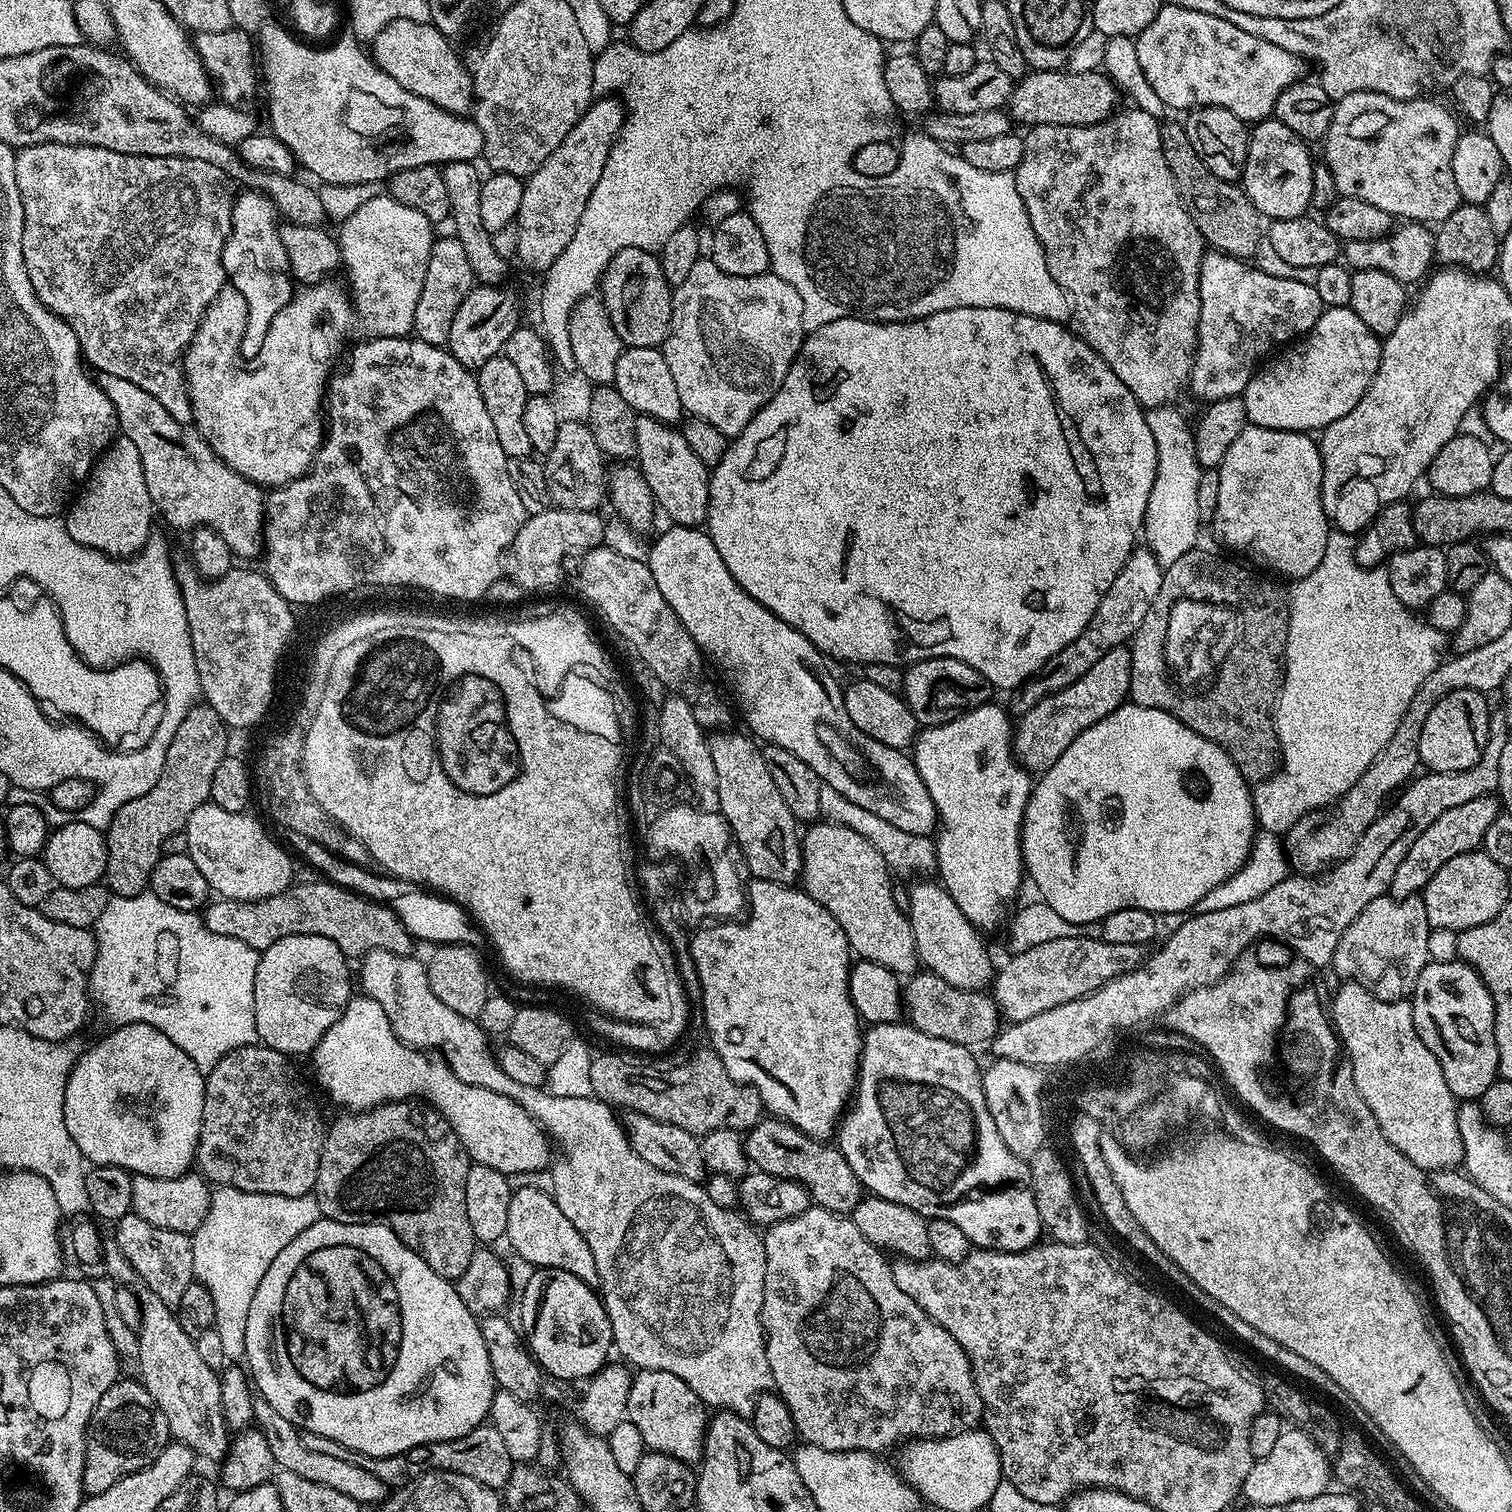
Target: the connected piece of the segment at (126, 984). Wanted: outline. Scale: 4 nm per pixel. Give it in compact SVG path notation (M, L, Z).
M150 890L140 892L136 896L112 896L108 901L106 910L102 910L102 918L98 918L94 929L96 938L96 961L92 967L92 972L88 975L88 986L90 996L93 1001L96 1000L104 1007L104 1016L109 1020L109 1025L119 1026L122 1024L145 1024L154 1026L154 1030L162 1030L194 1066L198 1066L201 1072L207 1074L212 1071L214 1066L230 1050L235 1048L245 1048L248 1044L257 1043L256 1023L254 1022L254 974L260 961L260 952L255 948L246 946L246 942L238 942L238 938L226 938L226 934L214 934L204 924L203 919L196 912L183 912L168 906L162 902Z

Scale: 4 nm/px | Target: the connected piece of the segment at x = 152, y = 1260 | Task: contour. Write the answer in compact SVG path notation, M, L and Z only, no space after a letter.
M129 1214L115 1221L116 1236L114 1242L126 1254L130 1266L140 1276L141 1280L166 1302L170 1309L176 1309L178 1298L186 1291L186 1286L194 1282L194 1273L197 1271L194 1266L194 1250L192 1249L192 1238L187 1232L175 1232L174 1230L162 1230L162 1226L150 1226L146 1218L138 1218Z

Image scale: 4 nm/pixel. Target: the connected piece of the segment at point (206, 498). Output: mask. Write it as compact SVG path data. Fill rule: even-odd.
M99 373L100 389L114 402L116 422L119 431L130 442L138 447L142 459L142 474L146 474L146 490L150 490L153 509L164 515L164 520L172 528L212 528L230 546L233 557L261 555L264 547L264 526L266 523L266 492L261 485L242 478L199 434L188 433L185 425L171 417L170 412L162 406L158 398L142 390L142 386L134 386L134 382L126 382L126 378L114 378L114 374Z

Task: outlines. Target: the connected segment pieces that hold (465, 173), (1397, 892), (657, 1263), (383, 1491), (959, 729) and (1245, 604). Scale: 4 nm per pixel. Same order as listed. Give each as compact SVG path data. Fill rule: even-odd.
M470 160L462 162L450 162L443 165L442 171L445 178L447 197L450 198L450 212L454 220L454 230L456 240L462 242L466 258L470 262L470 270L473 277L484 286L500 286L505 283L508 276L509 261L494 250L492 233L486 230L486 225L482 223L481 195L482 195L482 175L476 169L477 165Z
M1489 794L1482 798L1474 798L1474 802L1465 802L1463 806L1454 806L1454 810L1446 810L1446 814L1434 818L1434 822L1426 826L1422 834L1418 834L1414 846L1406 850L1406 858L1398 862L1398 870L1394 870L1392 879L1391 895L1401 900L1423 893L1430 878L1434 878L1434 874L1438 874L1438 870L1442 870L1442 866L1446 866L1450 858L1458 858L1458 854L1475 852L1483 845L1486 829L1501 812L1501 801L1495 795Z
M377 948L367 952L362 957L360 976L358 972L363 995L374 998L386 1010L386 1018L390 1018L390 1026L403 1044L417 1050L435 1050L464 1084L482 1086L494 1090L494 1094L514 1098L551 1137L559 1155L560 1152L564 1155L551 1165L550 1191L558 1210L574 1222L574 1230L586 1238L586 1246L594 1254L615 1351L620 1351L633 1369L666 1370L666 1374L682 1378L709 1409L751 1417L757 1398L773 1387L764 1345L764 1324L760 1320L766 1282L763 1235L739 1211L718 1206L703 1183L654 1170L650 1162L642 1162L632 1149L613 1105L596 1099L595 1095L562 1098L544 1088L514 1082L502 1070L496 1052L488 1049L489 1034L473 1017L454 1014L450 1006L438 999L438 994L430 990L425 961L416 959L415 955L390 954L390 950Z
M262 1398L253 1399L254 1414L252 1419L255 1427L266 1438L270 1445L270 1454L274 1454L277 1469L298 1474L298 1478L306 1478L309 1482L318 1482L318 1486L330 1486L330 1490L338 1490L338 1494L346 1494L346 1498L354 1498L361 1506L379 1506L388 1499L390 1489L388 1485L374 1478L370 1470L362 1470L362 1466L354 1466L354 1462L345 1462L342 1458L333 1458L331 1454L318 1454L315 1450L306 1450L306 1445L302 1443L300 1432L295 1424L291 1424L270 1402Z
M989 702L945 724L933 724L925 727L917 735L914 747L910 752L913 762L916 764L918 774L922 778L922 782L926 786L926 790L936 807L939 832L935 837L934 843L936 846L936 868L938 873L940 872L940 876L938 875L939 883L943 884L945 890L954 898L954 902L958 902L958 910L962 910L962 914L966 914L966 918L972 925L981 930L996 928L1000 923L1005 923L1006 917L1010 912L1010 909L1008 910L1008 903L1015 898L1016 891L1020 888L1020 879L1023 881L1026 876L1024 871L1024 855L1020 849L1020 831L1024 821L1024 811L1030 802L1034 780L1029 770L1017 761L1016 753L1013 751L1013 733L1014 720L1008 717L1007 710L999 708L996 702Z
M1193 550L1182 554L1178 562L1167 565L1164 577L1168 580L1196 578L1188 582L1186 580L1174 582L1174 586L1178 588L1184 588L1184 586L1190 588L1190 594L1180 594L1180 596L1198 596L1198 598L1218 600L1226 604L1226 610L1230 602L1230 606L1234 608L1234 614L1224 612L1224 624L1216 624L1218 628L1214 628L1214 636L1170 636L1164 630L1160 652L1148 652L1148 620L1142 618L1142 626L1130 641L1132 665L1130 666L1128 695L1131 703L1168 712L1174 718L1178 718L1178 722L1190 726L1190 730L1202 734L1202 738L1222 746L1222 750L1230 754L1234 766L1238 766L1242 778L1247 780L1249 785L1255 786L1261 780L1269 780L1270 777L1276 775L1282 763L1280 743L1276 737L1274 701L1280 695L1280 685L1284 683L1284 655L1288 641L1288 596L1280 593L1270 581L1263 580L1259 576L1261 575L1259 571L1227 555L1215 556L1212 552L1200 551ZM1200 570L1214 570L1214 578L1206 576L1206 572L1200 572Z

